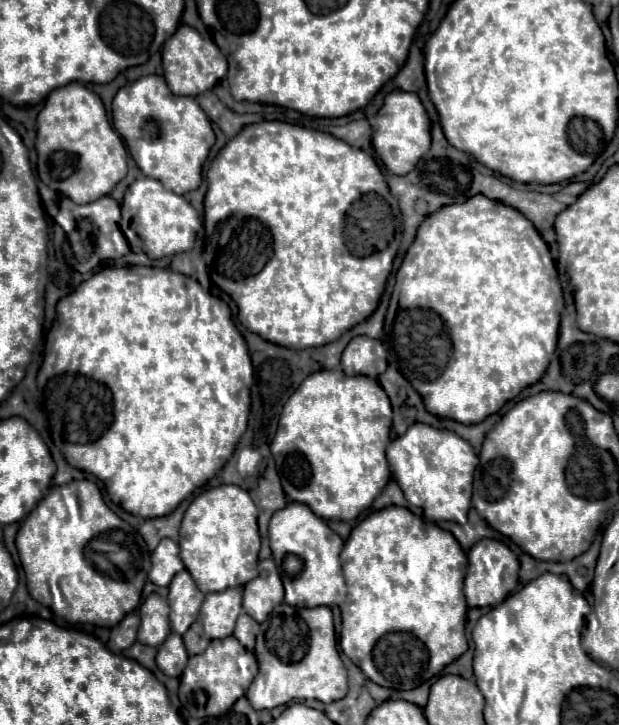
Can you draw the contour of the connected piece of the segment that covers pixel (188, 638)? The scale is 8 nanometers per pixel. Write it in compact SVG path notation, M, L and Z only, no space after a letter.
M194 622L182 638L184 638L184 646L186 646L188 654L202 654L202 652L206 650L208 642L210 642L210 640L206 638L200 622Z

